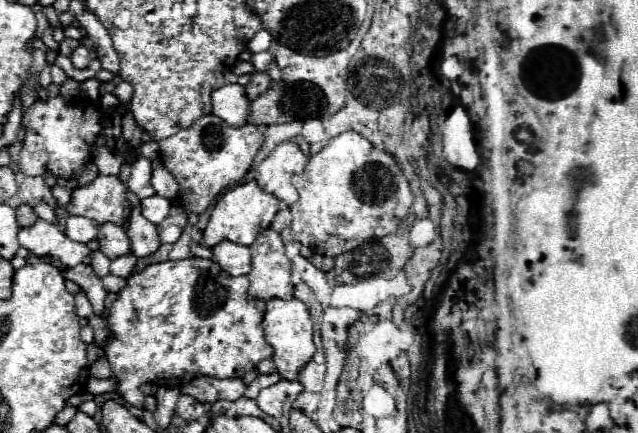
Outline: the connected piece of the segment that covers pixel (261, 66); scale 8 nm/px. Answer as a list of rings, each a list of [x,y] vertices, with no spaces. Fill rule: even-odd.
[[[258,52],[258,54],[252,54],[252,66],[256,72],[266,72],[270,68],[270,62],[272,62],[272,56],[268,52]]]

